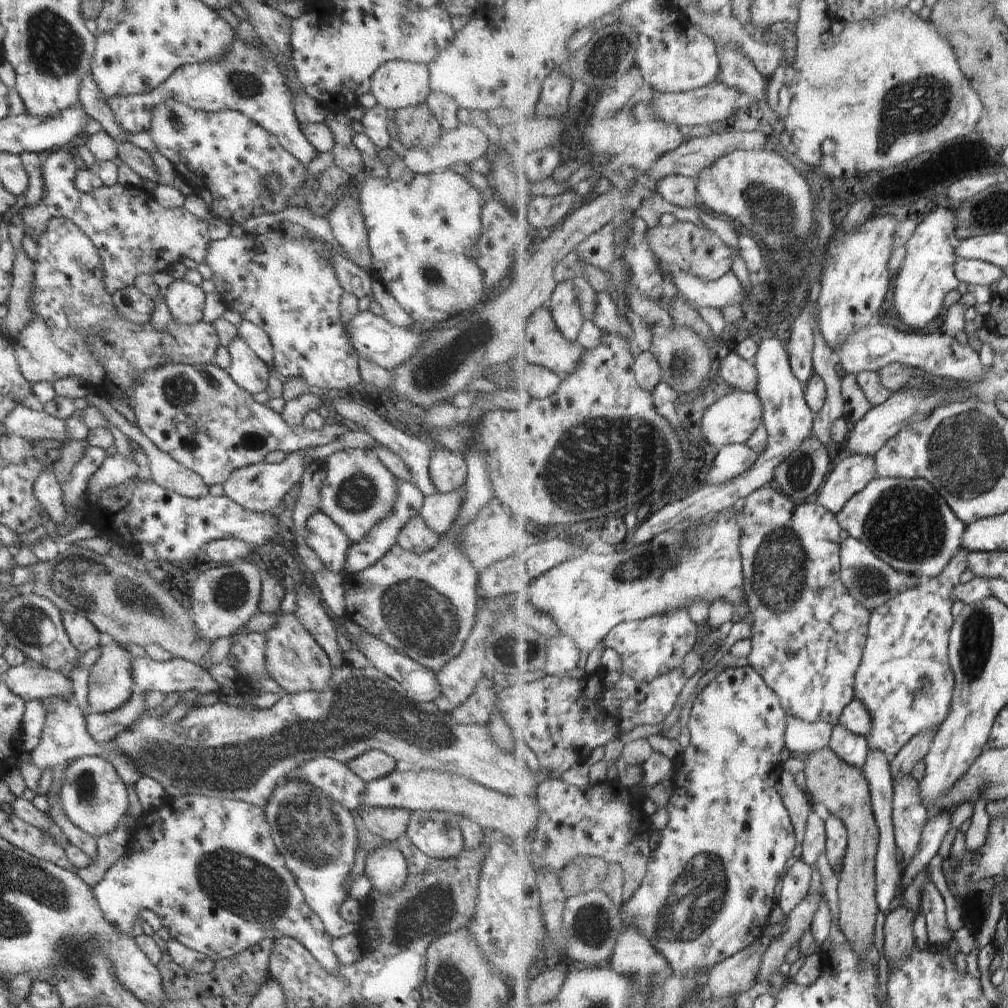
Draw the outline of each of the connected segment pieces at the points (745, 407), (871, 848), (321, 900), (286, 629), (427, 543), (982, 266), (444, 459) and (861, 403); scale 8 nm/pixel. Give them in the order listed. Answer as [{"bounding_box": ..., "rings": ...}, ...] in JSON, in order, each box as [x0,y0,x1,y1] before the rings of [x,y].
[{"bounding_box":[704,390,765,447],"rings":[[[736,390],[718,400],[704,418],[704,434],[710,444],[724,447],[747,444],[765,420],[765,405],[756,392]]]},{"bounding_box":[806,746,881,955],"rings":[[[828,746],[813,752],[806,761],[807,794],[812,802],[823,803],[832,814],[839,816],[849,830],[849,849],[839,882],[841,915],[839,925],[861,955],[867,955],[876,936],[878,873],[877,856],[881,844],[881,828],[873,805],[873,789],[863,768],[844,760]]]},{"bounding_box":[261,778,360,939],"rings":[[[304,778],[298,782],[281,780],[266,802],[266,808],[261,810],[272,830],[272,840],[284,856],[286,867],[292,872],[305,902],[322,920],[328,935],[334,939],[354,934],[360,924],[346,922],[339,916],[338,910],[343,898],[347,897],[341,889],[347,874],[352,872],[358,850],[352,811],[332,802],[318,788],[306,784]]]},{"bounding_box":[266,612,332,694],"rings":[[[276,612],[276,624],[266,634],[266,672],[278,683],[284,694],[322,692],[332,676],[332,660],[298,622],[296,614]]]},{"bounding_box":[397,516,441,556],"rings":[[[416,516],[416,518],[412,518],[412,520],[400,530],[397,544],[400,548],[404,548],[404,550],[414,552],[414,554],[420,556],[420,554],[436,548],[440,540],[441,536],[438,536],[436,532],[432,532],[432,530],[426,526],[426,522],[424,522],[420,516]]]},{"bounding_box":[957,257,1006,287],"rings":[[[961,257],[957,262],[957,277],[967,282],[971,287],[976,284],[992,286],[1006,276],[1005,270],[994,263],[980,259],[965,259]]]},{"bounding_box":[430,448,467,494],"rings":[[[437,448],[431,452],[430,479],[436,489],[448,494],[464,486],[467,478],[467,466],[461,456],[447,449]]]},{"bounding_box":[843,375,875,430],"rings":[[[846,375],[843,380],[844,398],[846,398],[846,414],[844,414],[843,418],[849,421],[853,430],[856,428],[856,424],[869,415],[870,410],[873,410],[875,407],[868,400],[864,389],[861,388],[858,375]]]}]

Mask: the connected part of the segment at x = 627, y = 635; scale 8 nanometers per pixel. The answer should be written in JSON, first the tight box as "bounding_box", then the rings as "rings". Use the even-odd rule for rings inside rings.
{"bounding_box":[605,611,698,682],"rings":[[[676,611],[672,615],[658,615],[641,621],[626,621],[619,624],[605,638],[605,647],[613,648],[619,653],[623,669],[634,680],[652,682],[672,672],[685,663],[686,655],[694,650],[698,640],[698,624],[684,611]]]}

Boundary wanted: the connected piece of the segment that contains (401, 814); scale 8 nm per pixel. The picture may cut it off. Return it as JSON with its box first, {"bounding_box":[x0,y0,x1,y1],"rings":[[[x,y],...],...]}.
{"bounding_box":[361,808,410,843],"rings":[[[364,808],[361,810],[364,826],[378,838],[390,843],[406,835],[410,811],[398,808]]]}

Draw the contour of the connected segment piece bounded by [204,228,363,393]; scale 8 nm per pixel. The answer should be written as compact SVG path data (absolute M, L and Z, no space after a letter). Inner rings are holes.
M280 228L262 235L245 234L242 238L229 235L225 240L208 242L204 263L210 268L210 281L225 307L238 312L243 320L252 322L270 338L270 367L274 374L281 379L302 378L319 392L346 393L353 387L362 388L359 354L348 343L340 319L340 300L345 291L334 274L330 256L326 256L326 250L322 248L320 240L290 240L282 234Z

